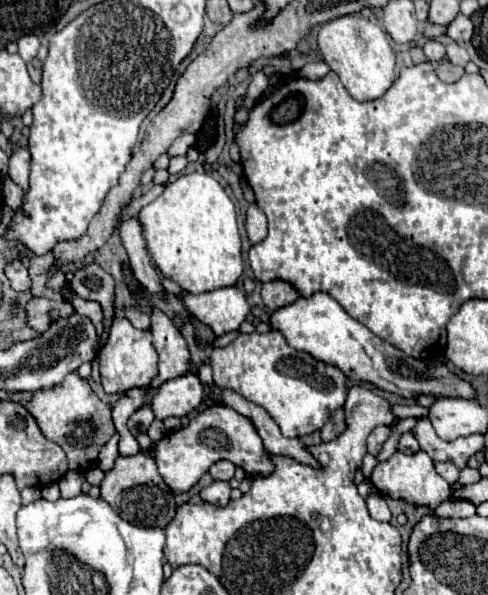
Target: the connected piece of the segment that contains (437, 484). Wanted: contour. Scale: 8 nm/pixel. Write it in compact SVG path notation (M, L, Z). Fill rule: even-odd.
M395 451L387 461L375 465L375 469L371 473L371 483L385 497L403 499L413 505L423 505L429 509L435 509L439 503L447 501L447 489L449 489L447 481L437 475L437 471L433 467L433 459L425 451L417 451L413 455Z

